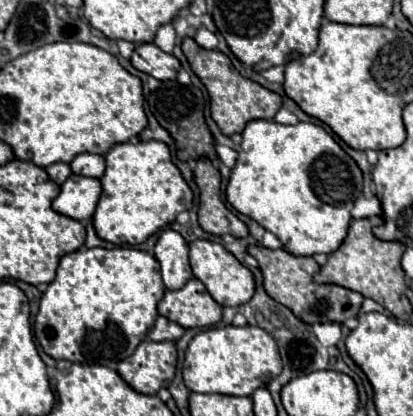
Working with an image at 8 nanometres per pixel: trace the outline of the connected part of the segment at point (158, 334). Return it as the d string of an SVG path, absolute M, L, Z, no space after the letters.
M158 316L158 320L156 320L154 328L150 330L148 338L150 338L150 340L156 340L156 342L162 342L162 340L172 340L172 342L174 342L174 340L178 340L182 334L184 334L184 328L182 328L180 324L172 322L172 320L164 318L164 316Z

